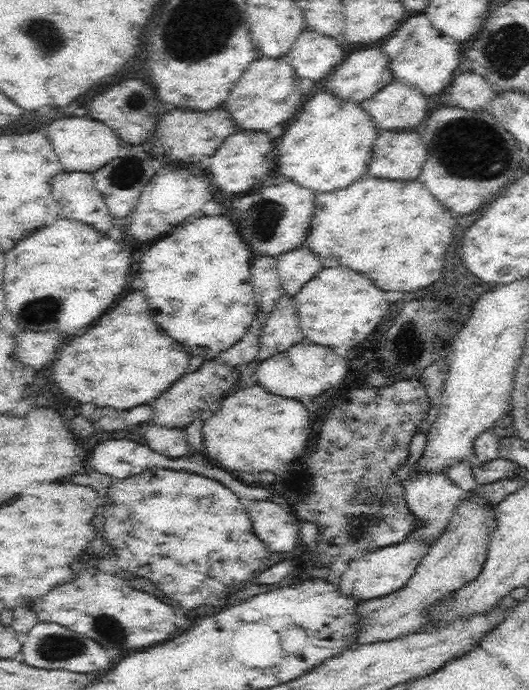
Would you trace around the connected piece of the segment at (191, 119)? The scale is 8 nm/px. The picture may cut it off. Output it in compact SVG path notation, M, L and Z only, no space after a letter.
M224 106L212 107L208 110L194 107L176 107L162 114L158 124L158 138L164 146L166 158L184 160L184 162L198 162L208 160L221 142L236 130L238 126L230 111Z

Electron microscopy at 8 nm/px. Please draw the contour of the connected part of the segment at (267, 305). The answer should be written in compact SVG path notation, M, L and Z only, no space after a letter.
M259 254L255 256L251 264L249 281L259 306L264 307L266 312L271 309L273 300L285 293L282 281L280 281L277 262L277 258L270 254Z

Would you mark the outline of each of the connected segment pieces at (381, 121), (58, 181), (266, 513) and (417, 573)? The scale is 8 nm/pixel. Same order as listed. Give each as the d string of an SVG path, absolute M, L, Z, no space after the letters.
M394 76L361 103L372 115L378 128L383 130L416 126L426 116L426 102L426 93L418 85Z
M60 172L52 180L54 200L60 204L58 216L94 224L98 230L112 228L112 215L95 178L88 172Z
M265 498L248 500L246 508L254 532L270 550L288 553L297 546L297 530L301 519L296 514L284 511L281 505Z
M480 485L458 501L456 510L446 532L427 550L426 556L414 571L412 578L396 592L367 601L356 601L351 608L353 633L347 640L346 648L386 642L408 633L416 633L423 619L421 612L437 598L462 586L478 576L486 560L489 542L498 526L497 505L488 501L480 490Z

